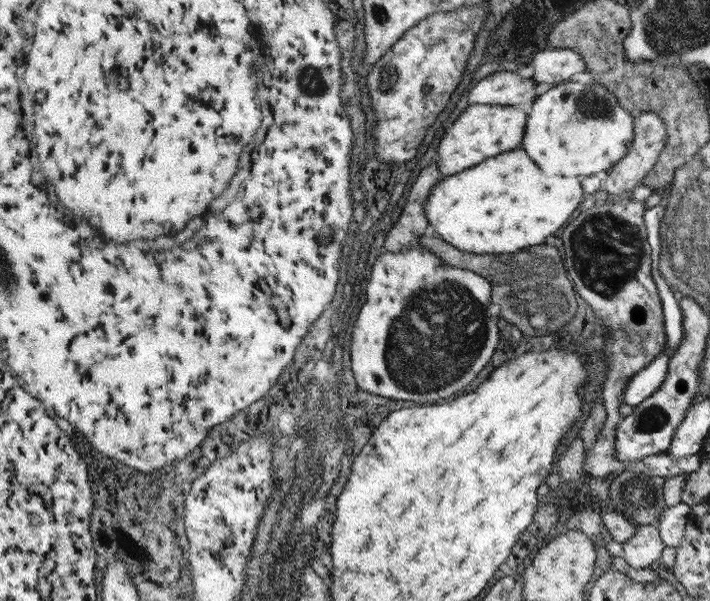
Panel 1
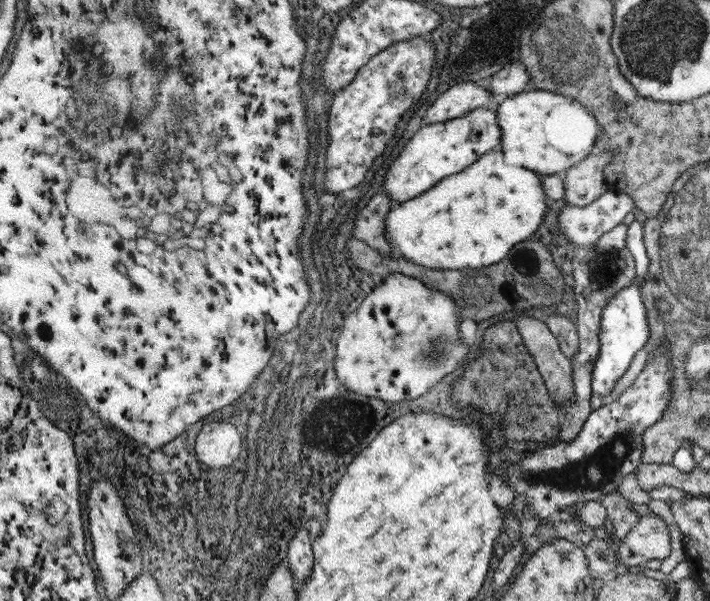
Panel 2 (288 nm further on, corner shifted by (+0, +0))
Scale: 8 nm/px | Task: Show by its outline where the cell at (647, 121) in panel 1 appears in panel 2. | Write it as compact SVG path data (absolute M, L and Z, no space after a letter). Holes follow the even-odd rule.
M601 150L587 156L575 168L565 174L565 200L569 206L583 208L595 202L607 190L607 180L603 176L603 168L617 156L615 150Z

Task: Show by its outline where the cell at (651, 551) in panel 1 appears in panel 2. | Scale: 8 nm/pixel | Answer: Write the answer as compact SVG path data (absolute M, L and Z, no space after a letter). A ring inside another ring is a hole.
M641 516L617 546L619 564L627 568L645 566L649 560L669 558L669 530L661 518Z

